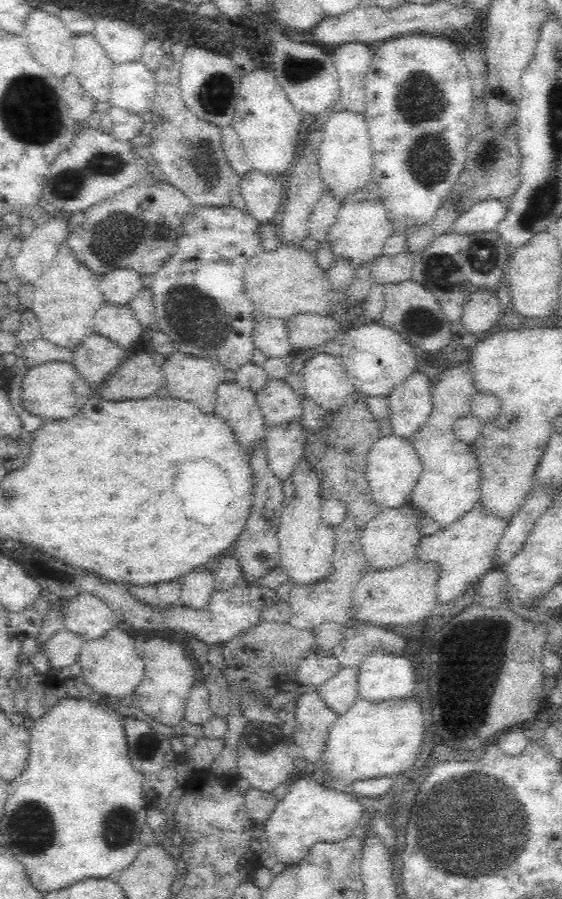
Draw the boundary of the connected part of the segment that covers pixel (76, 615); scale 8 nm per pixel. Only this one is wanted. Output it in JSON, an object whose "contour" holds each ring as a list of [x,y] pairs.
{"contour":[[[80,595],[65,602],[59,611],[65,630],[84,640],[102,638],[108,631],[116,629],[118,623],[112,610],[99,598],[90,595]]]}

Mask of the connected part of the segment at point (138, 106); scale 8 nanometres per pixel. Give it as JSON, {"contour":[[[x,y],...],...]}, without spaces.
{"contour":[[[140,60],[114,66],[109,88],[110,102],[120,109],[144,117],[154,104],[157,88],[155,82],[156,76],[148,72]]]}

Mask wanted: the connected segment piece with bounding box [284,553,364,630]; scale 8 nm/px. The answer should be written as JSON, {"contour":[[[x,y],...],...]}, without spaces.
{"contour":[[[356,554],[340,556],[338,564],[336,564],[334,578],[328,584],[318,584],[318,586],[311,587],[294,586],[288,595],[290,616],[286,618],[284,623],[298,630],[313,630],[317,625],[324,623],[344,624],[347,620],[347,609],[351,604],[351,589],[364,575],[360,566],[362,566],[362,560]]]}

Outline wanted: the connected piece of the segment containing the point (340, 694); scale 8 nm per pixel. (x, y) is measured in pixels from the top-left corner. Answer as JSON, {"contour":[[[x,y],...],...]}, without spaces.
{"contour":[[[356,668],[339,669],[330,679],[312,689],[330,711],[344,712],[356,697]]]}

